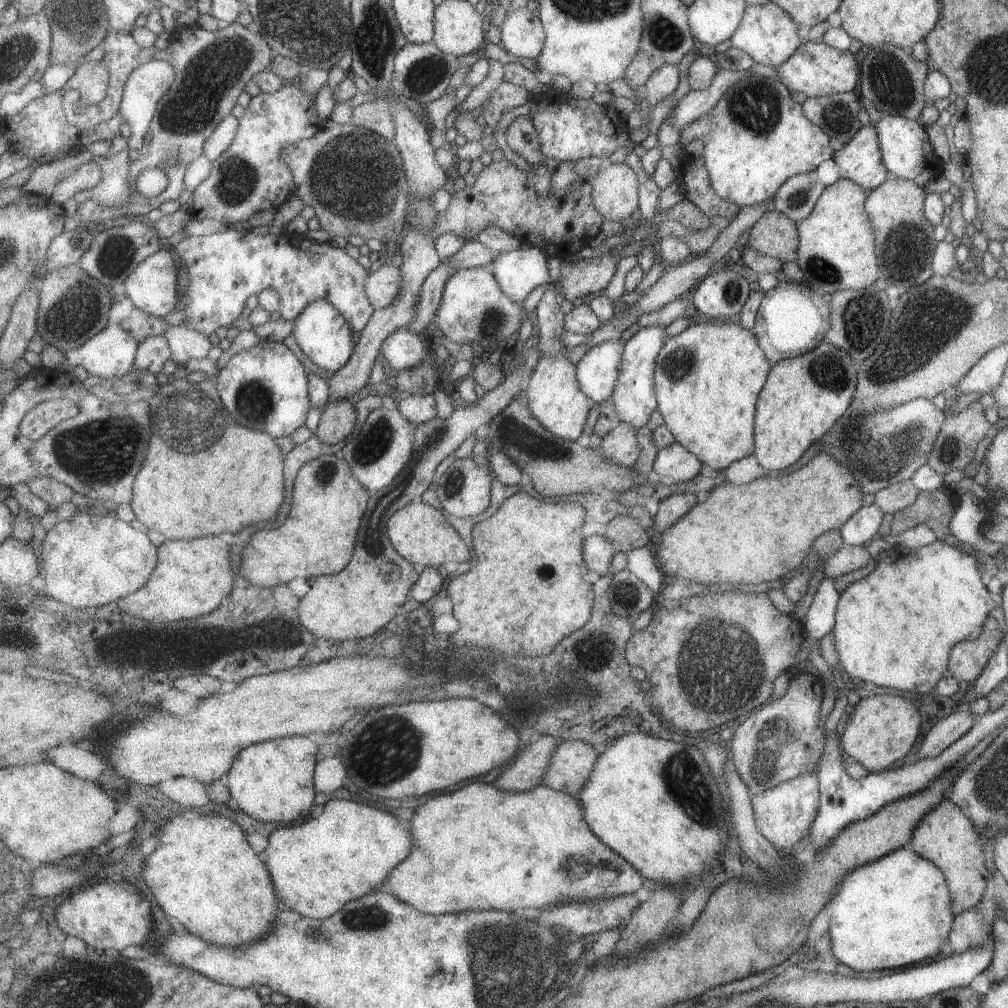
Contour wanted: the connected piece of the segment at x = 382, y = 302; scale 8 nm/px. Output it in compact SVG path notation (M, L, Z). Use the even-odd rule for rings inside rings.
M379 263L371 271L366 282L368 295L375 310L391 307L401 292L402 284L403 275L400 267Z

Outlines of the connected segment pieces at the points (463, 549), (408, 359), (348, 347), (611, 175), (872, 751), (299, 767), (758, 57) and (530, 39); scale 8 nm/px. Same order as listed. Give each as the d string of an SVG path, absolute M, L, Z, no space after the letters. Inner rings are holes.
M422 501L398 510L388 522L388 533L395 548L418 569L455 565L473 559L473 550L445 518L445 512Z
M407 327L393 332L382 344L381 355L391 364L395 373L416 367L427 354L422 335Z
M319 299L311 303L295 322L293 334L297 343L307 358L320 369L324 369L330 375L338 373L351 360L356 350L356 344L353 342L355 330L344 313L327 299Z
M607 162L592 182L592 203L605 220L619 222L630 218L637 206L637 181L635 173L625 163Z
M871 695L859 699L850 713L843 733L840 748L843 754L858 762L869 773L876 773L901 760L913 746L919 734L919 712L909 699L893 695Z
M281 737L245 748L227 775L232 798L258 821L266 823L297 822L309 817L316 803L316 766L320 746L307 737Z
M774 2L745 7L737 30L730 36L731 46L746 52L757 64L776 67L785 62L801 44L798 38L798 25Z
M526 6L511 11L501 28L501 48L514 56L539 58L546 45L544 21Z

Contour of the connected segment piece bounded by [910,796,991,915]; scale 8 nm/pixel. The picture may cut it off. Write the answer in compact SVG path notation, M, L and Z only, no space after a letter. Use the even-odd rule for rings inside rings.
M944 797L930 811L927 811L915 825L911 833L912 851L930 860L946 880L953 914L959 914L979 904L991 873L985 867L985 856L981 849L984 841L972 822L955 806L952 800Z

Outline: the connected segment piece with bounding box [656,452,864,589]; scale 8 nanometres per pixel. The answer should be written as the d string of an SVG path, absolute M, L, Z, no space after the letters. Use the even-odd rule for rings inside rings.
M817 453L805 464L805 466L795 470L791 473L771 474L771 476L762 476L756 478L749 483L740 485L732 485L731 483L723 482L716 487L713 487L704 502L697 502L693 508L689 509L677 522L674 522L664 533L661 533L661 541L659 549L656 552L657 560L659 560L659 570L663 576L672 575L677 576L677 579L687 579L691 582L698 582L699 584L709 585L715 587L721 582L727 584L757 584L759 582L767 582L768 580L777 580L779 582L787 578L794 570L799 570L804 566L807 552L812 548L812 542L824 532L838 530L838 528L849 517L861 507L861 499L864 494L861 492L857 481L854 481L850 470L843 466L839 461L836 461L829 453Z

